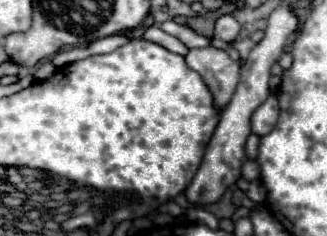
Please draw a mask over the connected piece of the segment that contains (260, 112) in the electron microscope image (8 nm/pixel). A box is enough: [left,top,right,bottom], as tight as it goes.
[252,94,280,136]

